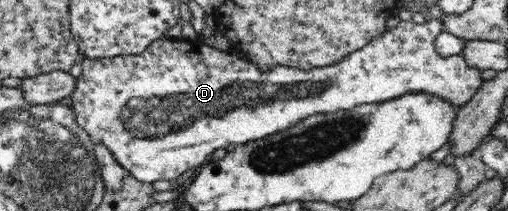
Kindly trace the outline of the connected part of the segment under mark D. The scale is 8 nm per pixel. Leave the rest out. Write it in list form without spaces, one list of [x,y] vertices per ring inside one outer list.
[[[428,16],[415,18],[411,21],[401,21],[400,24],[392,29],[387,30],[384,34],[373,38],[364,48],[358,49],[356,52],[345,56],[340,62],[328,65],[310,67],[310,70],[302,70],[298,67],[292,68],[288,66],[276,66],[270,70],[260,70],[254,63],[242,58],[239,54],[233,52],[222,51],[199,41],[197,39],[191,41],[181,37],[176,39],[167,36],[155,40],[148,45],[144,52],[137,55],[120,55],[106,58],[86,58],[82,61],[82,72],[77,78],[77,87],[71,94],[68,102],[74,109],[77,116],[77,123],[90,135],[94,143],[103,142],[109,146],[112,154],[119,160],[119,163],[131,174],[136,180],[142,183],[155,183],[156,181],[171,181],[177,179],[180,175],[188,170],[195,170],[206,163],[206,159],[219,148],[225,148],[226,145],[233,144],[235,146],[252,142],[253,140],[265,139],[267,136],[285,131],[286,129],[296,126],[302,120],[312,115],[325,115],[338,111],[349,111],[358,105],[383,103],[410,93],[424,93],[434,97],[444,99],[458,110],[465,107],[473,96],[478,92],[482,83],[486,82],[483,77],[482,70],[475,66],[470,66],[461,54],[452,54],[452,56],[442,56],[435,45],[436,36],[440,29],[440,19],[434,19]]]

